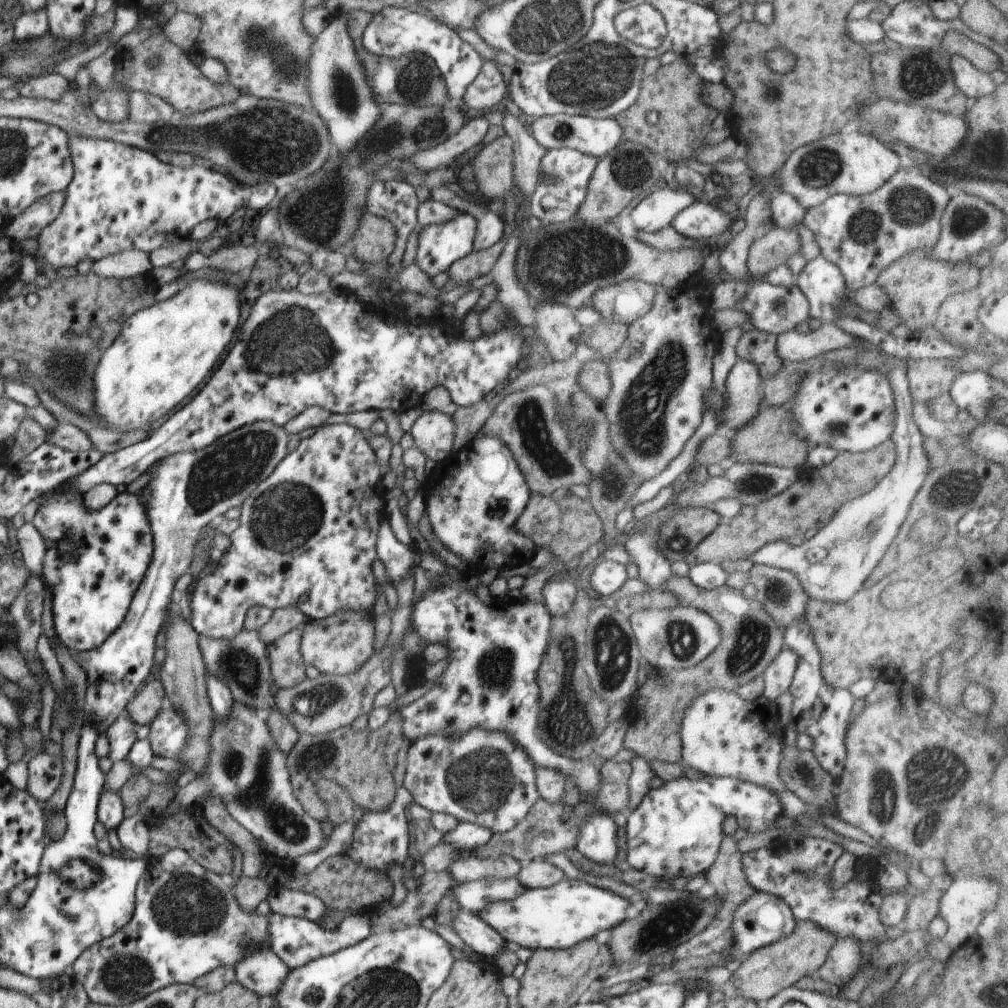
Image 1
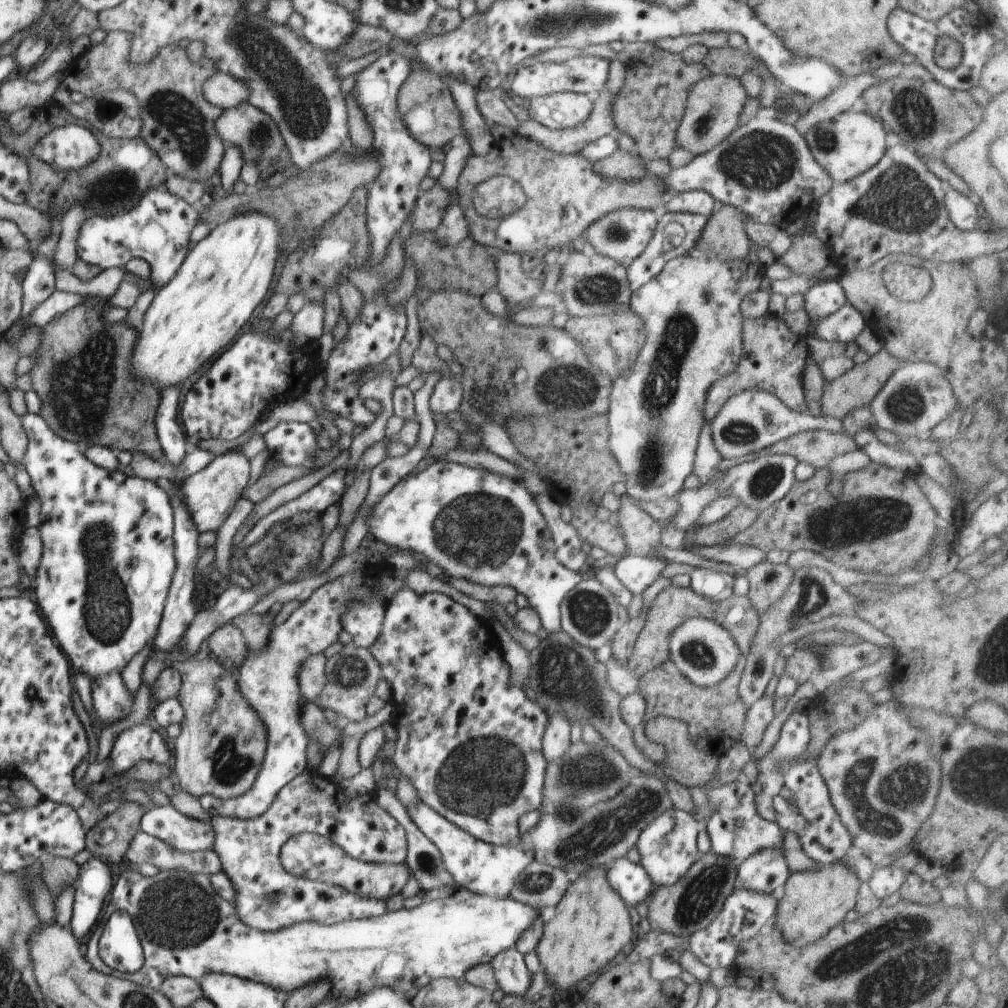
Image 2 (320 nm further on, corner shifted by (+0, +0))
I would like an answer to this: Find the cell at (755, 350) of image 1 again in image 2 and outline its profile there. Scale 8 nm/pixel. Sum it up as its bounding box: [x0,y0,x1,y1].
[704,314,808,422]

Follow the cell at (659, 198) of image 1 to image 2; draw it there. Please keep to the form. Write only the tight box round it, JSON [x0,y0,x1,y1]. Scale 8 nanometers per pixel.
[665,190,718,217]

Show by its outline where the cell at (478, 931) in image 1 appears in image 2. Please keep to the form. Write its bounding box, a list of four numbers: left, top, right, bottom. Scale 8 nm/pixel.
[491,948,532,998]

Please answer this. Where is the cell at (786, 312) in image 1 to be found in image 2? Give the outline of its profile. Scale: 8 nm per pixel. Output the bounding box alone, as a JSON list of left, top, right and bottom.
[810,303,867,343]

